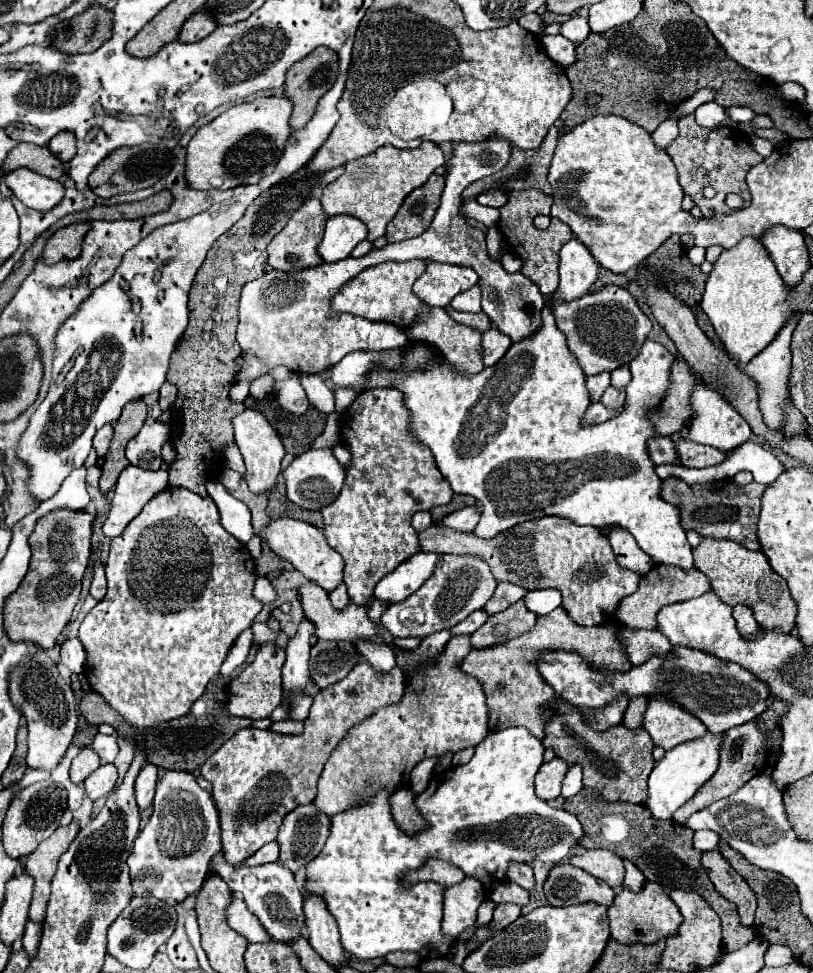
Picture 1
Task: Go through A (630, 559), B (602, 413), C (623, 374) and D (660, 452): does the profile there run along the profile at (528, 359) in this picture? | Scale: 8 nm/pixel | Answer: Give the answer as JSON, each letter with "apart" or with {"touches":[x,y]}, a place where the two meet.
{"A":{"touches":[636,542]},"B":{"touches":[601,421]},"C":{"touches":[630,376]},"D":{"touches":[647,449]}}

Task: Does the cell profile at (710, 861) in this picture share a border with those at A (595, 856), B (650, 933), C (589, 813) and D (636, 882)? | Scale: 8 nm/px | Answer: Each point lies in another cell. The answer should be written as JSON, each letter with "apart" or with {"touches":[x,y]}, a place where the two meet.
{"A":"apart","B":"apart","C":{"touches":[721,895]},"D":"apart"}

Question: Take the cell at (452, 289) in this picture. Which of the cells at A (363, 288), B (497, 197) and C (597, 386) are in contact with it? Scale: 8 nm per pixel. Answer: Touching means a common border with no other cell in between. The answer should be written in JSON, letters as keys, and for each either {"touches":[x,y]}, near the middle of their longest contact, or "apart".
{"A":{"touches":[414,283]},"B":"apart","C":"apart"}

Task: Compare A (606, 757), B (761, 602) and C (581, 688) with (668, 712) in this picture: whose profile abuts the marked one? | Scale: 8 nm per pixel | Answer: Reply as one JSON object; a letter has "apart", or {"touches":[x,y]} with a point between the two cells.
{"A":{"touches":[649,734]},"B":"apart","C":{"touches":[682,707]}}

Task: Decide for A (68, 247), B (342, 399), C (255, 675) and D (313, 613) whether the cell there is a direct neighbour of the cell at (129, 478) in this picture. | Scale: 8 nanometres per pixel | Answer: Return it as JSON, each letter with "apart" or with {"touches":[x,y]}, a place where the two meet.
{"A":"apart","B":"apart","C":"apart","D":"apart"}

